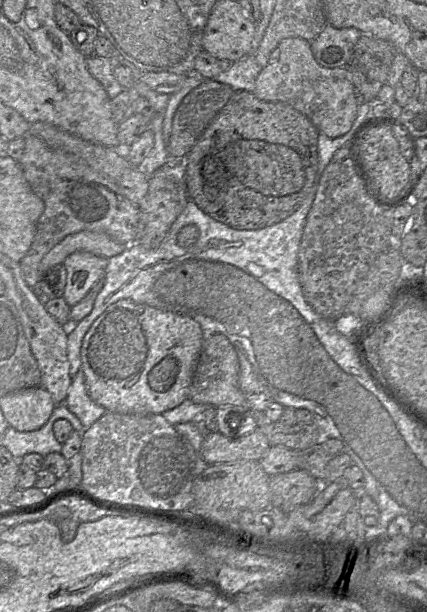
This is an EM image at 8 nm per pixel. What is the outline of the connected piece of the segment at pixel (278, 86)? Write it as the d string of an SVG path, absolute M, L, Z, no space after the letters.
M298 38L283 39L271 61L255 81L253 94L261 101L283 102L305 115L319 134L334 139L345 135L358 112L358 102L346 67L325 68L315 60L311 42Z

